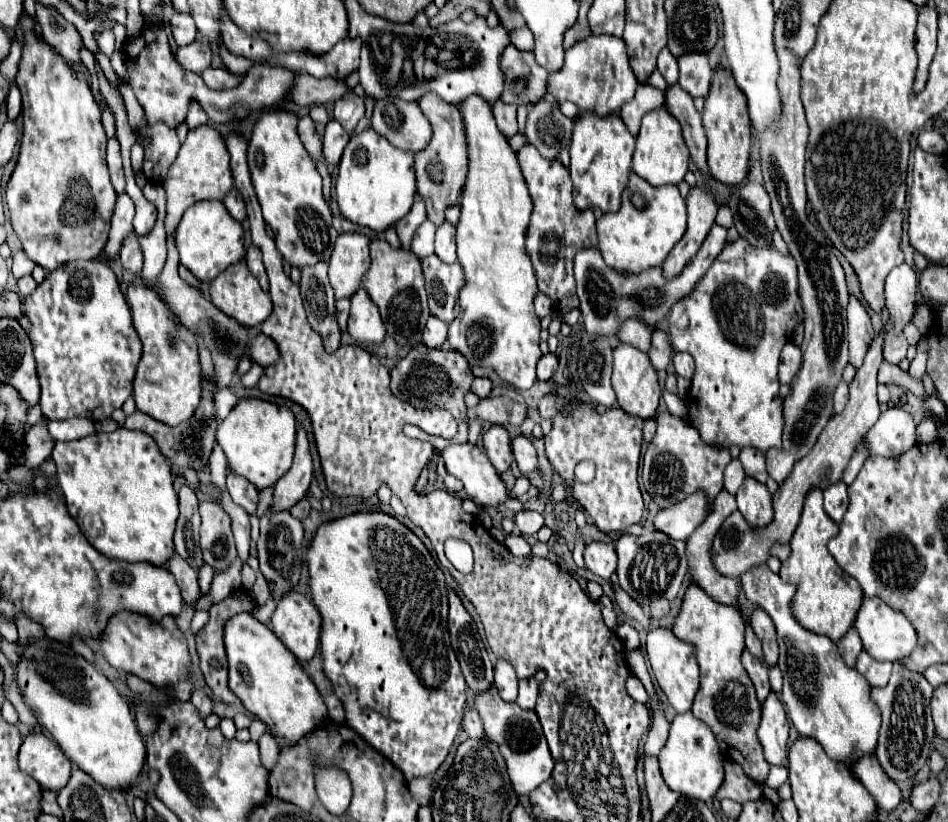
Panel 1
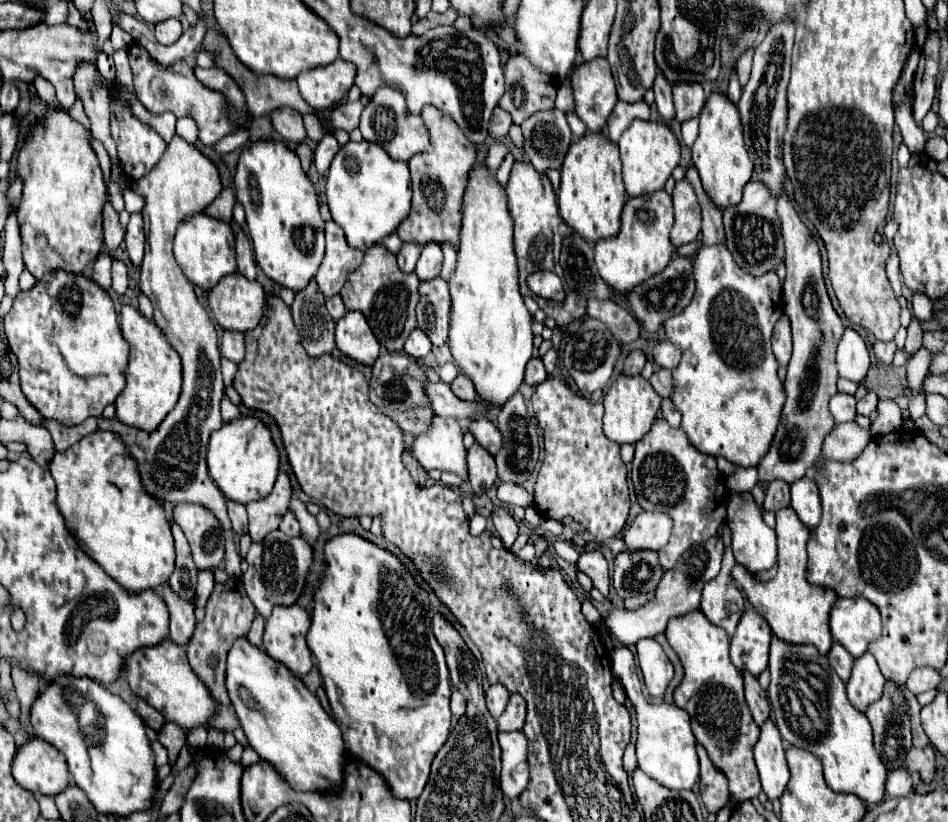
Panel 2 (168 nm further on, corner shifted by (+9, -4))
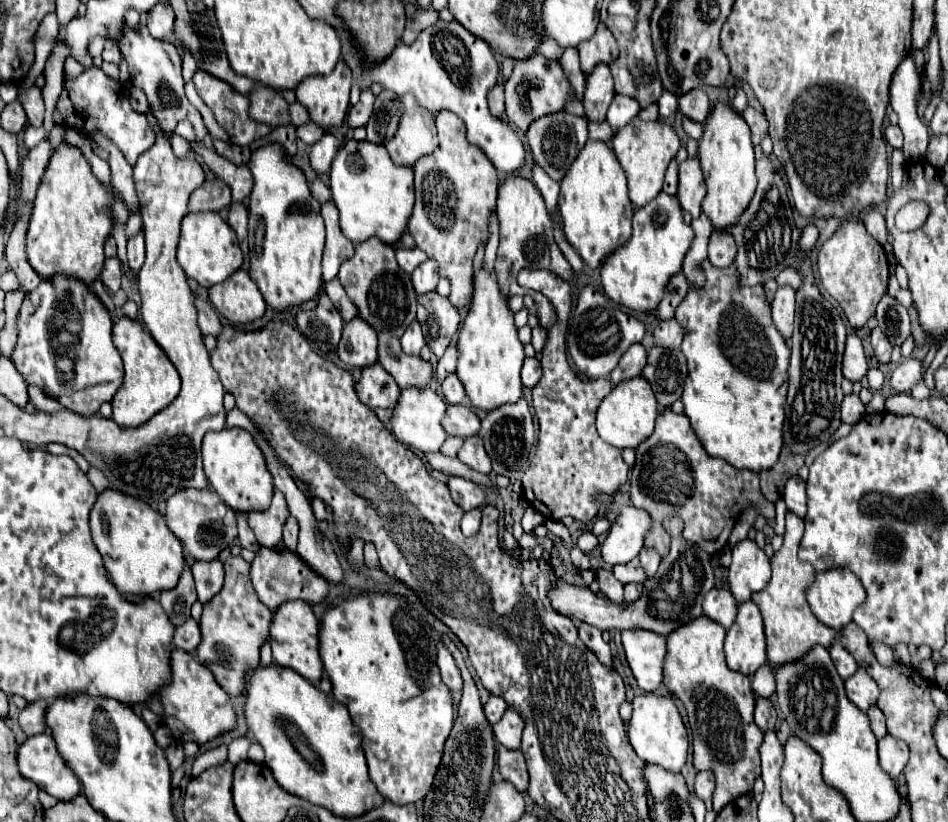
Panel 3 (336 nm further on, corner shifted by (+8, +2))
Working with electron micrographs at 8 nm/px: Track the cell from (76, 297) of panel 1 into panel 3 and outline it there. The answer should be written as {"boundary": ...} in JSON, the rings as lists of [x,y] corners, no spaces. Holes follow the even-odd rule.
{"boundary":[[[57,274],[53,278],[43,280],[33,292],[29,292],[21,304],[21,310],[17,314],[17,346],[13,350],[13,364],[17,368],[17,372],[23,376],[23,380],[29,386],[39,386],[41,382],[37,382],[37,374],[43,380],[45,386],[45,394],[53,394],[59,396],[57,398],[67,410],[83,414],[83,416],[91,416],[97,414],[99,406],[103,402],[109,402],[117,388],[123,382],[123,362],[121,362],[121,354],[113,344],[113,336],[111,336],[111,328],[113,328],[113,320],[109,310],[105,308],[105,304],[87,288],[85,282]],[[61,360],[71,360],[73,368],[69,372],[61,370]]]}

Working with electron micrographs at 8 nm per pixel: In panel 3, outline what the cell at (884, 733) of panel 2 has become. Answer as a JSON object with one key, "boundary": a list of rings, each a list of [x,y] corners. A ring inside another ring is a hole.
{"boundary":[[[873,704],[873,706],[867,710],[867,716],[869,716],[869,720],[871,720],[871,728],[873,728],[875,736],[881,740],[881,738],[887,734],[887,724],[885,724],[885,714],[883,714],[883,710],[881,710],[877,704]]]}

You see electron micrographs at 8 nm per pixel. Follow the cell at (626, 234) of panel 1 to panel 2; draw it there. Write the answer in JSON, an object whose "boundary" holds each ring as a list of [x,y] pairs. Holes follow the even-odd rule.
{"boundary":[[[660,190],[650,196],[628,198],[622,212],[622,230],[618,236],[596,242],[594,256],[602,280],[620,296],[632,292],[634,286],[646,282],[654,274],[662,272],[674,256],[674,246],[670,242],[670,230],[674,224],[672,198]]]}

